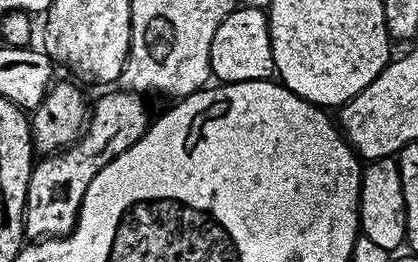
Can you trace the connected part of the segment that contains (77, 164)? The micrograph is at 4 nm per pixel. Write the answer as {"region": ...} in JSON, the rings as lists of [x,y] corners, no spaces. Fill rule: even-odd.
{"region":[[[122,89],[111,90],[115,91],[101,96],[96,103],[94,100],[85,130],[78,141],[62,151],[44,154],[40,158],[43,160],[40,163],[38,160],[32,166],[27,200],[25,201],[25,213],[23,214],[23,233],[28,240],[61,239],[70,235],[75,228],[75,223],[79,220],[79,210],[93,177],[97,177],[97,173],[101,173],[101,169],[105,169],[105,165],[109,165],[118,155],[125,153],[147,132],[149,118],[147,119],[146,105],[139,100],[142,98],[138,94],[128,93]]]}

